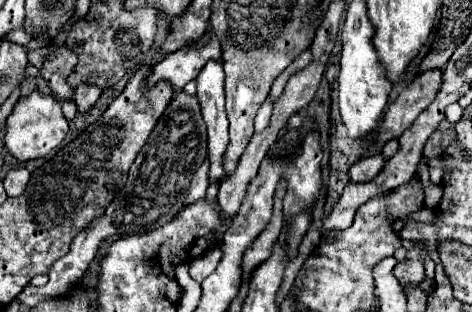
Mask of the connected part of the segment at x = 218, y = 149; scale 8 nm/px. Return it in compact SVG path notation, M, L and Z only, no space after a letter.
M208 62L198 76L198 100L208 126L208 182L224 178L224 148L228 146L228 118L224 110L224 70L218 62Z

